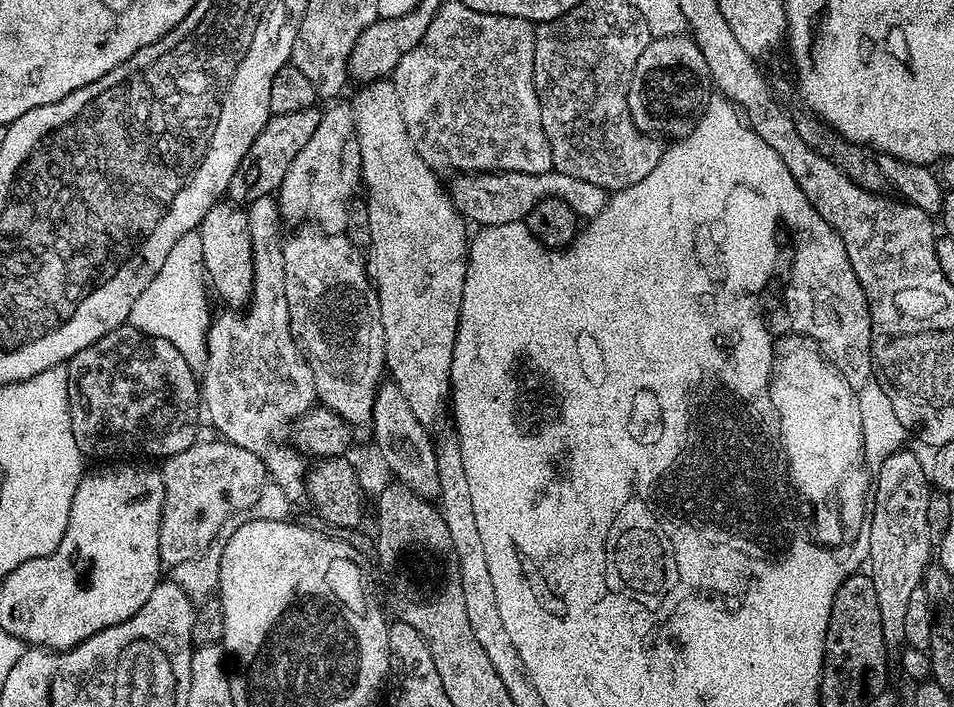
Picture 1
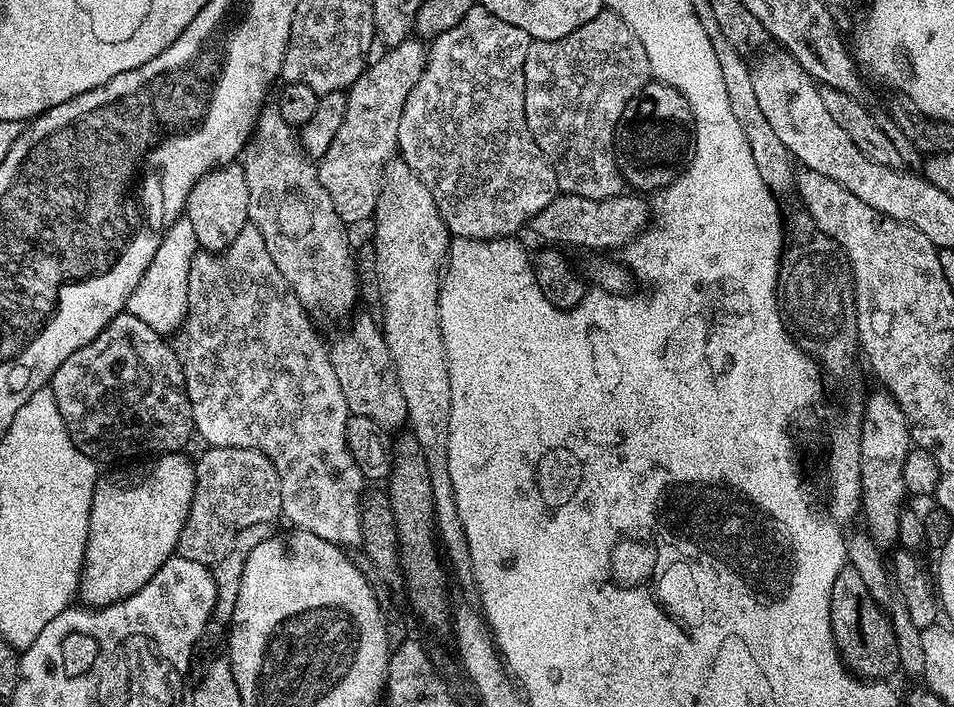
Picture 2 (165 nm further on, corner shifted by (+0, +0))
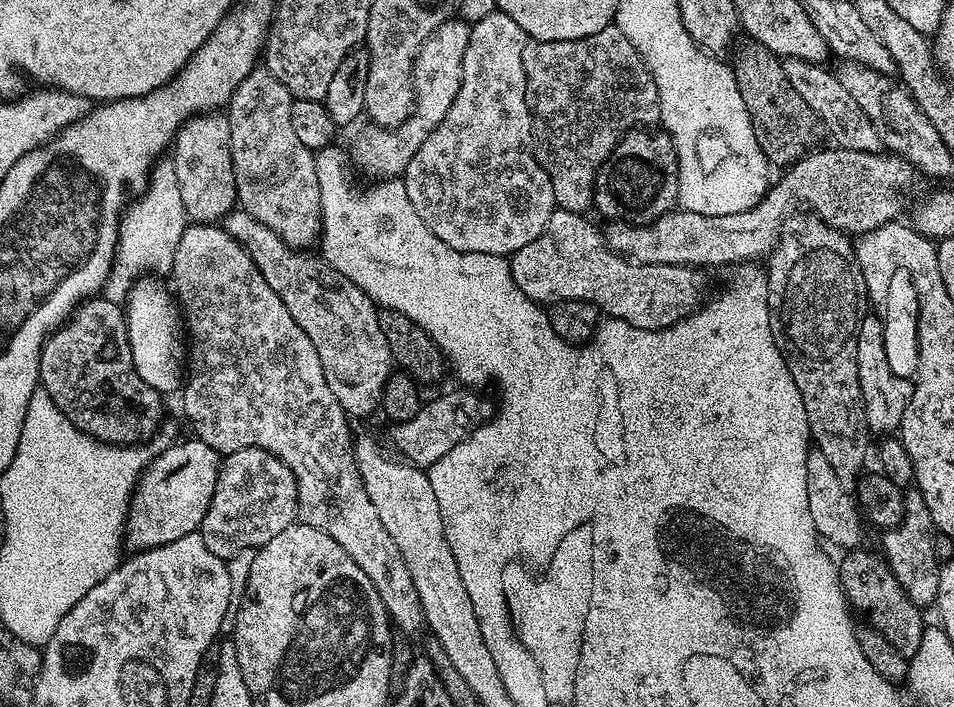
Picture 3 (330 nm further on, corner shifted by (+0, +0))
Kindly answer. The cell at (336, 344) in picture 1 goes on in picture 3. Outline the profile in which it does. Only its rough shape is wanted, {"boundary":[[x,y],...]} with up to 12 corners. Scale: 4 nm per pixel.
{"boundary":[[258,66],[226,105],[239,207],[319,241],[315,155]]}

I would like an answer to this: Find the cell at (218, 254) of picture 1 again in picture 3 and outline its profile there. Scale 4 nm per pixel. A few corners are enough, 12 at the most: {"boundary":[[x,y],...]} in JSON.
{"boundary":[[219,111],[176,131],[170,159],[189,221],[237,207],[230,122]]}

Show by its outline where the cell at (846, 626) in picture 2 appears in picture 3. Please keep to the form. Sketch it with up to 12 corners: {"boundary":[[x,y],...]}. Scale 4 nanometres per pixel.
{"boundary":[[879,551],[839,561],[844,599],[894,650],[916,655],[925,613]]}

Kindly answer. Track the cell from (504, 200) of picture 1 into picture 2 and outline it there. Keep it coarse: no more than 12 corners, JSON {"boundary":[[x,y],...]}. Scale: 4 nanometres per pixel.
{"boundary":[[558,194],[530,231],[552,246],[623,250],[649,201]]}

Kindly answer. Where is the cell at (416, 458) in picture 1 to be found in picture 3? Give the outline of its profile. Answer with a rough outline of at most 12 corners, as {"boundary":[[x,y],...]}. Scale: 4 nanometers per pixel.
{"boundary":[[243,210],[222,226],[318,350],[352,418],[394,373],[377,305]]}

